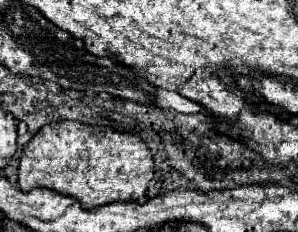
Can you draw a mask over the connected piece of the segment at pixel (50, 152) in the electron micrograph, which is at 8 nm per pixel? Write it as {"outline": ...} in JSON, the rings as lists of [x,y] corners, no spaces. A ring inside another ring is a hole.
{"outline":[[[78,121],[43,126],[25,146],[19,162],[19,188],[23,192],[43,186],[79,200],[83,208],[97,208],[111,202],[137,202],[145,196],[151,178],[153,156],[141,138]]]}

